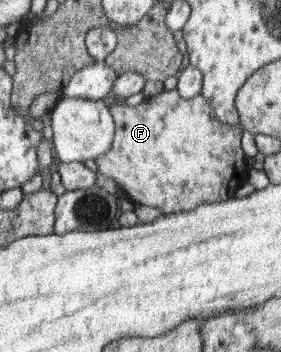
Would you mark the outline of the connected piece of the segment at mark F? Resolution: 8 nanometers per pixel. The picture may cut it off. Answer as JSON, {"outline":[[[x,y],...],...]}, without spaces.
{"outline":[[[164,90],[161,93],[151,96],[150,98],[146,97],[143,101],[136,106],[126,105],[124,100],[114,100],[110,103],[110,108],[114,115],[114,120],[116,121],[116,126],[118,127],[118,134],[116,139],[114,139],[113,148],[110,148],[110,151],[106,152],[105,155],[102,155],[95,160],[99,172],[109,176],[113,181],[116,181],[119,189],[124,193],[124,196],[132,201],[134,204],[138,205],[147,205],[150,207],[158,208],[162,211],[162,215],[170,215],[173,213],[180,212],[190,212],[197,208],[200,204],[206,202],[218,202],[222,203],[228,198],[234,198],[234,190],[238,190],[244,182],[246,181],[246,162],[244,162],[244,152],[240,148],[240,136],[242,136],[242,124],[224,124],[218,120],[218,116],[214,114],[213,106],[209,104],[209,101],[206,100],[201,94],[192,97],[191,99],[186,99],[182,97],[178,90]]]}

